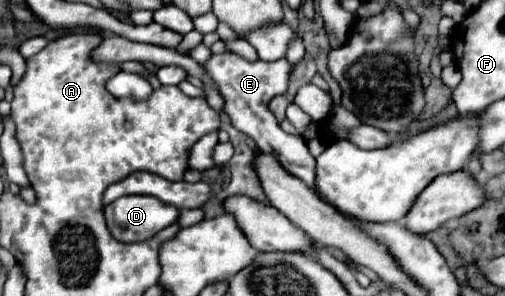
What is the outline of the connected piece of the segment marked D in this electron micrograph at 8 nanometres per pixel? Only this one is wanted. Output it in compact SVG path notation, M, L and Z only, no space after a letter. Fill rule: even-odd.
M123 195L105 207L111 235L123 243L145 241L177 221L179 209L151 195Z

